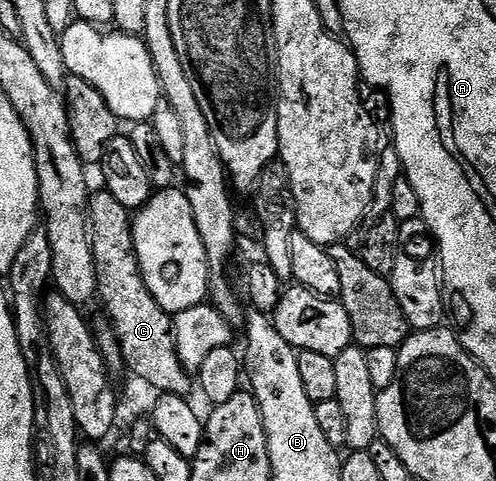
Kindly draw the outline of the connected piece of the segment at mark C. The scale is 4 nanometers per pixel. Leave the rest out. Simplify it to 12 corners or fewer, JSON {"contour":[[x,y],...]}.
{"contour":[[88,204],[98,295],[125,370],[189,396],[170,312],[142,276],[132,212]]}

